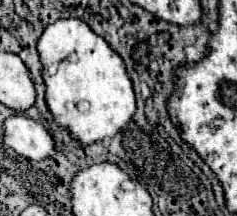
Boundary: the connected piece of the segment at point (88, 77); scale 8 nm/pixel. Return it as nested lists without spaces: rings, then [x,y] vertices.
[[[69,17],[69,19],[59,19],[53,25],[49,25],[39,37],[37,51],[43,63],[45,99],[47,99],[49,111],[83,145],[101,141],[105,137],[113,137],[117,131],[121,131],[131,121],[135,113],[135,93],[133,93],[133,83],[125,71],[125,61],[83,19]]]

